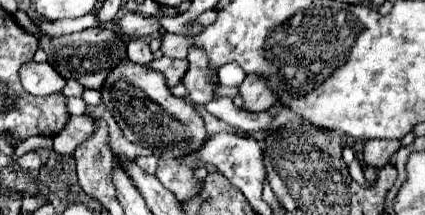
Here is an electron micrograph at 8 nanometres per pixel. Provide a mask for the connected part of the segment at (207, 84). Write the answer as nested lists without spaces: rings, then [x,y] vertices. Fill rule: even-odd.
[[[190,47],[188,61],[190,61],[190,71],[184,75],[182,83],[186,85],[192,103],[204,105],[212,99],[214,91],[218,89],[218,83],[212,81],[212,77],[208,75],[208,55],[200,47]]]

